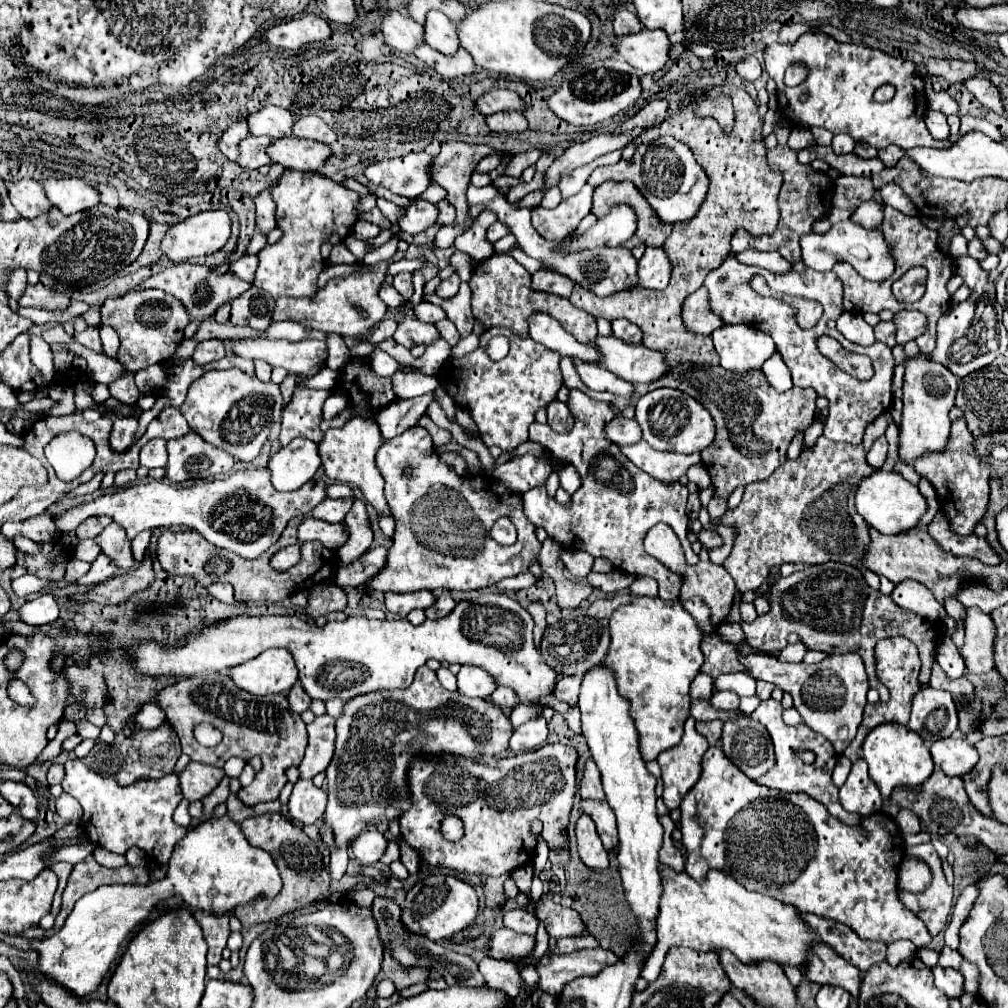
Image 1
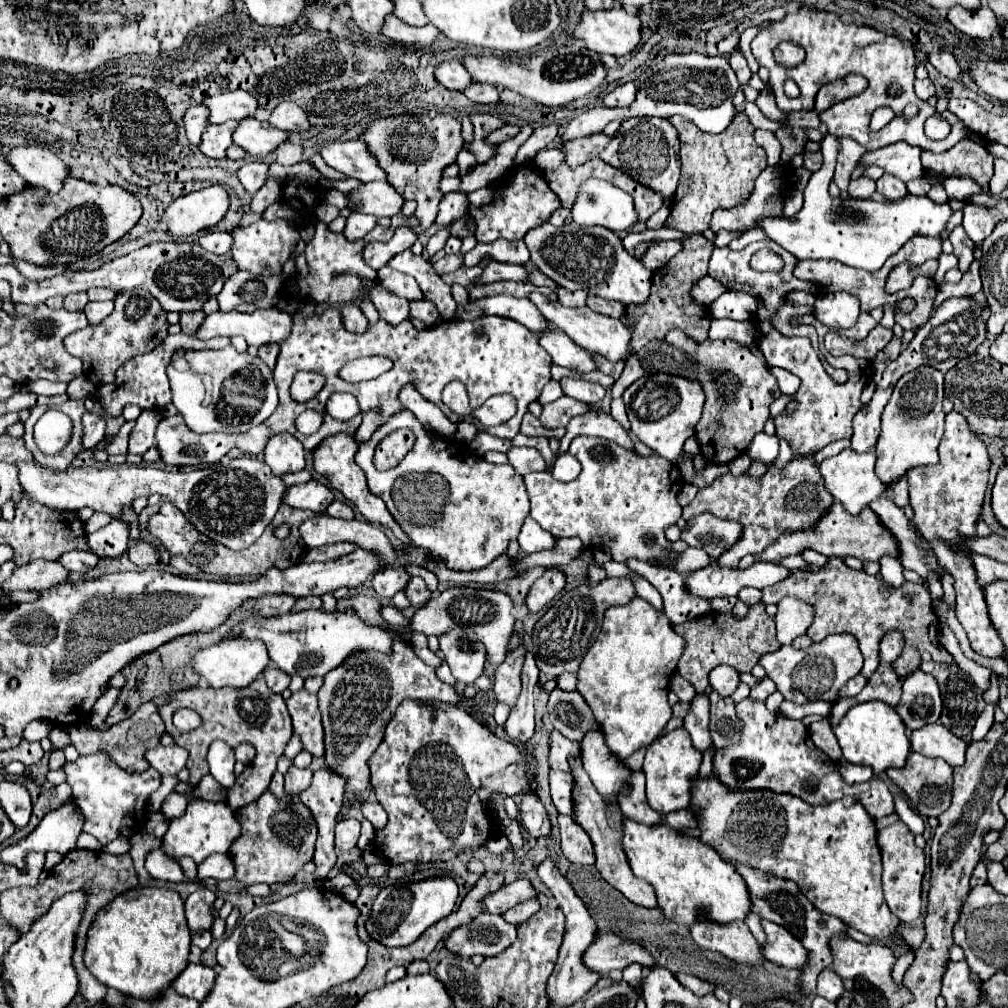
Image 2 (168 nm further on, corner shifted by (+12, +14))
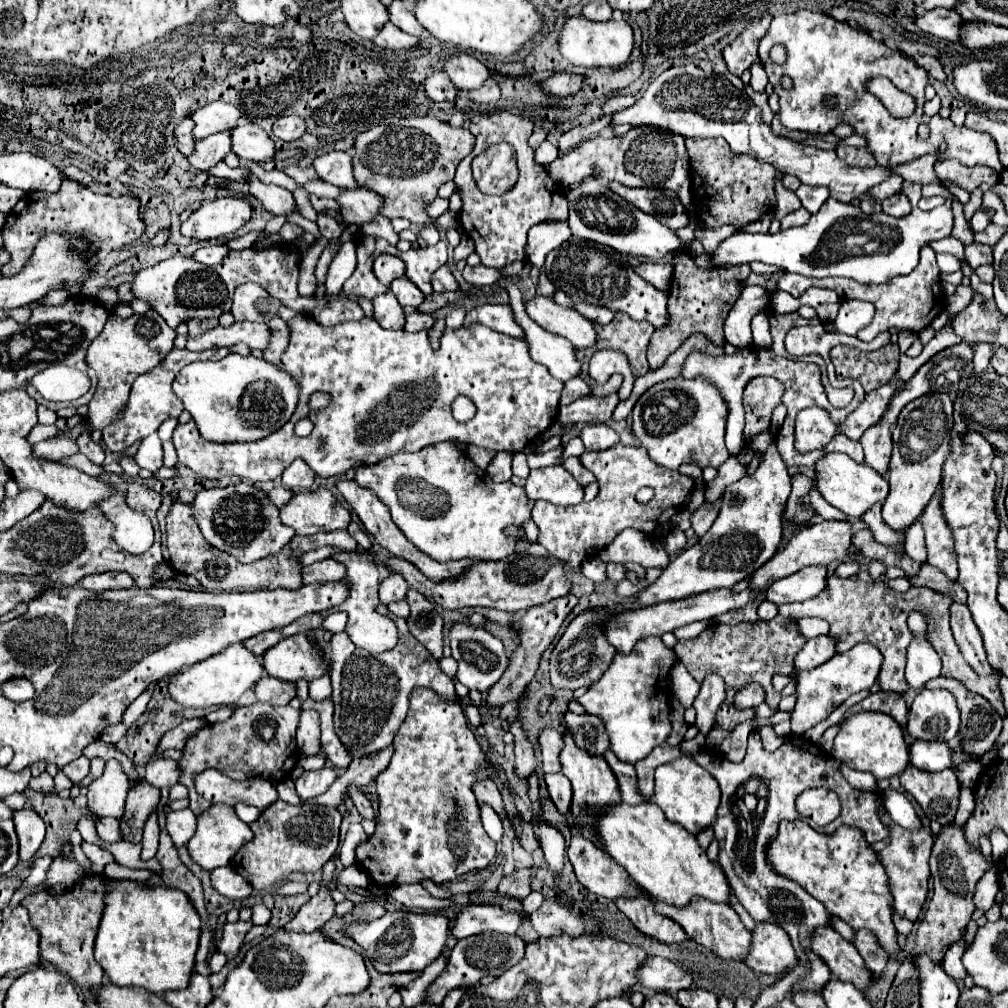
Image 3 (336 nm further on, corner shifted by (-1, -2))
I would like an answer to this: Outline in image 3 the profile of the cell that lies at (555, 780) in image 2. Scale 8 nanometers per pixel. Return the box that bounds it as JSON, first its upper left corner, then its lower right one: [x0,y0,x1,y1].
[544,772,572,814]

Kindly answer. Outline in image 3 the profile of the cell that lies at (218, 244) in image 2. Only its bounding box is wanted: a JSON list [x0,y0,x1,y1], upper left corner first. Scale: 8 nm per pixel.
[192,244,228,266]

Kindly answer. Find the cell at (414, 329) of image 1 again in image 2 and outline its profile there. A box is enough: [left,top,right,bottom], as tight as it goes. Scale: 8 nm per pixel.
[369,284,409,324]

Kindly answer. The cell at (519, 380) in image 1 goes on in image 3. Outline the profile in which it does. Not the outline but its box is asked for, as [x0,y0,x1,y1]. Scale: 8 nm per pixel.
[172,316,564,482]

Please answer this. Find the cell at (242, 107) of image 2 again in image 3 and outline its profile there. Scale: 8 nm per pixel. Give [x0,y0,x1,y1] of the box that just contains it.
[190,102,240,138]

